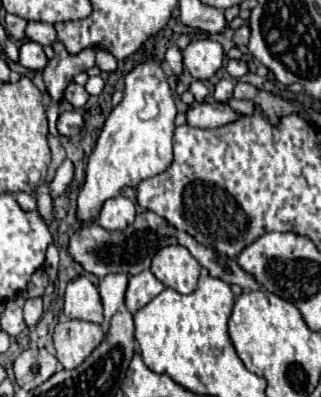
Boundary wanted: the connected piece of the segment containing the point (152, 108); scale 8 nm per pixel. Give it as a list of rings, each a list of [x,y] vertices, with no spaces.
[[[143,62],[125,76],[125,96],[109,114],[97,146],[89,156],[85,184],[77,198],[77,218],[81,224],[91,224],[101,212],[101,204],[119,196],[123,188],[135,188],[141,180],[157,176],[173,164],[173,132],[175,132],[175,102],[169,90],[163,66],[159,62]]]

